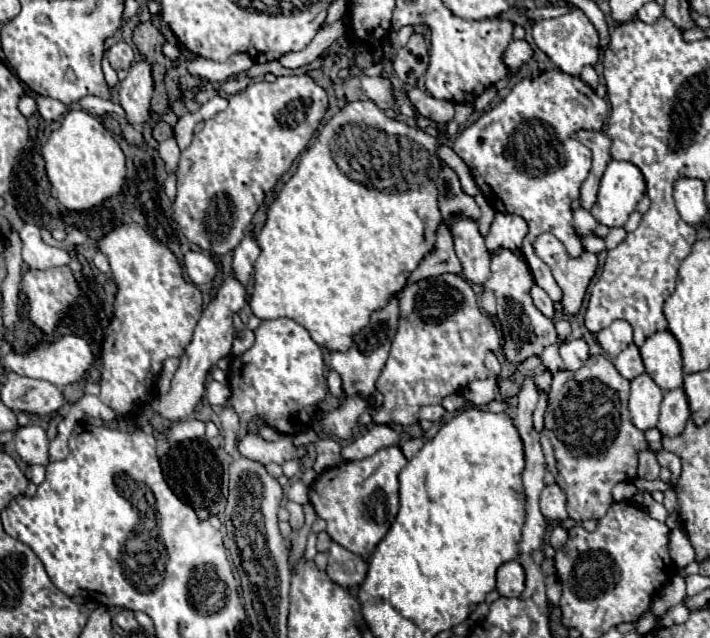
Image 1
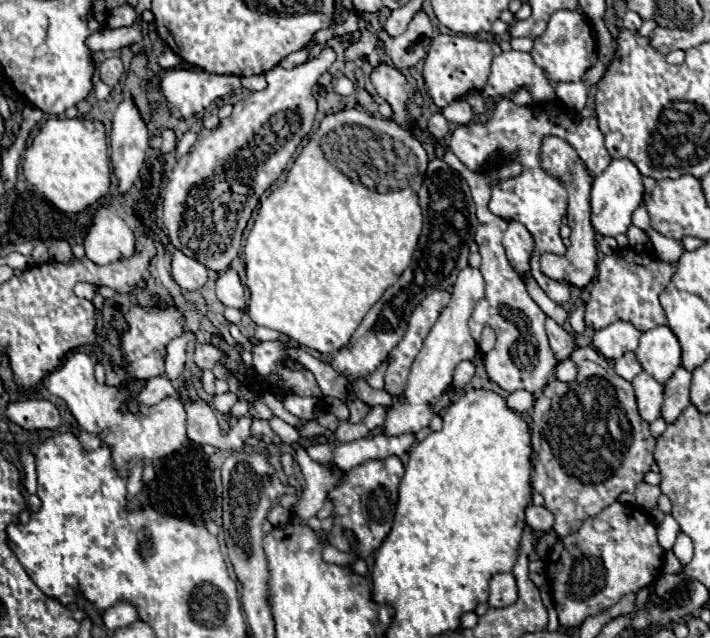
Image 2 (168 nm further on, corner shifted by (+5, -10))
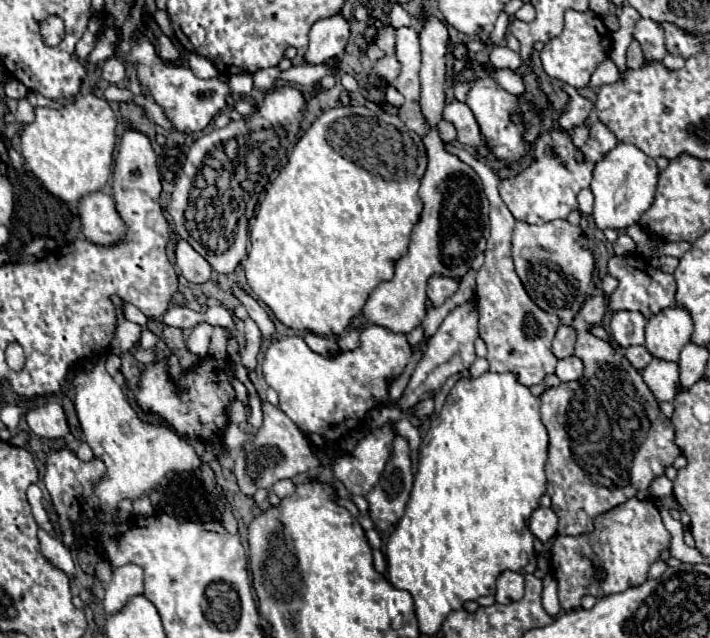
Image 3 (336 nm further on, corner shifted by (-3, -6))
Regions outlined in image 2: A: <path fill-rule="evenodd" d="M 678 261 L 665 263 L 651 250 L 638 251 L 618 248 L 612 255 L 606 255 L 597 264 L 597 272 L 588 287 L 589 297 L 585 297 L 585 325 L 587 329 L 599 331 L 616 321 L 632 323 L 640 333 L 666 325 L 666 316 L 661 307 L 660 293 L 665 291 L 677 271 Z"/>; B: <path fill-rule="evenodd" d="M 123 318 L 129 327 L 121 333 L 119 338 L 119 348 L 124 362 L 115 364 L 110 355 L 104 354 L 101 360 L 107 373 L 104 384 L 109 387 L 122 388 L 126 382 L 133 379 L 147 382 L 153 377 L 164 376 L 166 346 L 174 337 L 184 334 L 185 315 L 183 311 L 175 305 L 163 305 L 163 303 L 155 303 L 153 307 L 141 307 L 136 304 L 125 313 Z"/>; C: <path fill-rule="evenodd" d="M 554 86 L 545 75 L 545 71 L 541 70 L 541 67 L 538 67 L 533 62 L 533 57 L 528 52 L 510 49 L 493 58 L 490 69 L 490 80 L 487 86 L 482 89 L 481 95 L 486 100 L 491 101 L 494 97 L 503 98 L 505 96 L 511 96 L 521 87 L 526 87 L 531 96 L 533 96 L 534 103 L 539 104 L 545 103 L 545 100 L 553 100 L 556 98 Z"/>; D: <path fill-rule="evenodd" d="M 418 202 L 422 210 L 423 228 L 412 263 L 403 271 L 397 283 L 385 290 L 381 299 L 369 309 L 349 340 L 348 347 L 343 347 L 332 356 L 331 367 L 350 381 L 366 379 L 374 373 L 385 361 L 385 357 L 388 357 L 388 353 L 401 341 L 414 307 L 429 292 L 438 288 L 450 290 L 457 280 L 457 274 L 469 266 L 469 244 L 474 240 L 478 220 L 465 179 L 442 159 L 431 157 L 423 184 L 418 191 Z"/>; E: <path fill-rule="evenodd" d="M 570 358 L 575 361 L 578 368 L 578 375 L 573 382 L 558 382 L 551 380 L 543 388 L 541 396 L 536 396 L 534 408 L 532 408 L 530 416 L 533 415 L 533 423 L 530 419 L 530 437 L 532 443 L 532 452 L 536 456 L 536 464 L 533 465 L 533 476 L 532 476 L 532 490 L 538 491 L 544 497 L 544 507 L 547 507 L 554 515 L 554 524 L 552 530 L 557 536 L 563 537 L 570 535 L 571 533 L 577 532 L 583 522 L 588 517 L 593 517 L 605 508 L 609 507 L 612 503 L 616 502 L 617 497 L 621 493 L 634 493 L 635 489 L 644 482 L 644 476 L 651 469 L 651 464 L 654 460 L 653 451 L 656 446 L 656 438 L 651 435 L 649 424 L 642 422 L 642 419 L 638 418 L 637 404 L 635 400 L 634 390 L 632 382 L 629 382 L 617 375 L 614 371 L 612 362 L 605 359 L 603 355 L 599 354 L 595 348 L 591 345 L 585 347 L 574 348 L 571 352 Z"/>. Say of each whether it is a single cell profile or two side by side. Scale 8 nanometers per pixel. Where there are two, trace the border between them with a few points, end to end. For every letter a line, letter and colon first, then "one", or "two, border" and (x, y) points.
A: one
B: one
C: one
D: one
E: one

